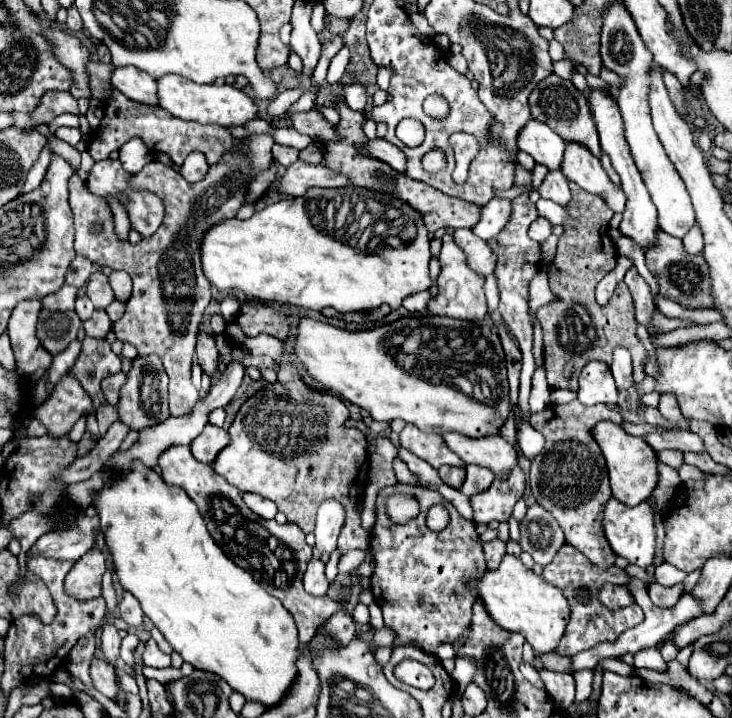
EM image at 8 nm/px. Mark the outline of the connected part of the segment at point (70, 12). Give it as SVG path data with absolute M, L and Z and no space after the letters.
M71 6L71 8L67 8L67 28L69 30L81 30L83 28L83 22L81 22L81 18L79 18L79 12L75 10L75 6Z

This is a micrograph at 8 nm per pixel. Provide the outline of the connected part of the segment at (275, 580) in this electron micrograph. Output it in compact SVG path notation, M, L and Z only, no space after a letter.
M171 446L171 450L165 450L161 456L159 456L159 466L163 470L163 480L167 484L173 484L173 486L179 486L187 492L187 496L197 504L201 516L205 518L207 522L207 528L213 536L213 540L221 546L221 550L241 568L245 568L247 572L253 574L253 578L275 598L281 600L281 604L293 614L295 618L295 624L297 624L297 630L299 630L299 642L301 644L307 644L315 630L333 614L341 608L339 602L333 602L329 596L321 596L321 598L313 598L311 594L307 594L303 590L303 572L307 568L307 562L311 560L311 548L305 544L305 534L301 532L299 526L287 522L283 526L279 526L275 520L263 520L259 518L257 514L253 514L241 500L241 492L231 486L223 476L219 476L211 466L207 466L205 462L199 462L193 454L191 454L191 448L189 446Z

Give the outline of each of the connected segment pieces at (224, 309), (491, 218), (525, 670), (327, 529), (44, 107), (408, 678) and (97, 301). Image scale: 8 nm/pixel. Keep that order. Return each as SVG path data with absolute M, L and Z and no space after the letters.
M225 296L221 302L221 314L225 320L231 320L239 312L239 300L235 296Z
M493 198L485 206L481 206L479 222L471 230L475 236L479 236L483 240L491 240L501 232L501 228L507 224L509 216L511 216L511 200Z
M523 660L520 665L520 671L522 672L523 676L534 686L536 686L537 688L544 688L544 684L538 672L529 663Z
M327 500L319 506L317 512L317 526L315 526L315 548L321 554L331 554L337 548L337 536L343 526L343 506L335 500Z
M47 92L39 100L39 106L31 112L31 120L37 124L51 124L51 118L63 112L79 114L77 100L71 98L69 92Z
M403 660L395 666L395 676L409 684L409 686L415 686L415 688L421 688L421 690L429 690L433 684L435 684L435 678L431 674L431 670L415 660Z
M97 270L91 274L89 284L87 284L87 296L91 298L95 308L107 308L115 300L111 284L103 272Z

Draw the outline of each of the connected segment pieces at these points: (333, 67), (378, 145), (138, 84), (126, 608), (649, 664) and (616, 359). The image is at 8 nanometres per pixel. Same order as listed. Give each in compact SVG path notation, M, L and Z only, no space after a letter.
M344 46L332 59L327 71L326 80L329 84L339 83L346 72L350 60L349 49Z
M377 138L377 140L369 140L369 146L367 146L367 154L369 156L375 156L383 162L387 162L391 168L395 168L397 172L405 172L405 164L407 164L407 156L391 142L383 140L383 138Z
M135 66L115 68L111 74L111 84L123 92L127 98L141 104L157 104L157 84L155 78L135 70Z
M125 592L123 594L123 600L119 602L119 612L121 612L121 618L129 624L129 626L141 626L143 622L143 610L139 606L139 600L133 598L133 594Z
M653 646L649 649L639 650L639 652L634 655L634 666L636 668L649 668L664 672L667 667L667 663L663 660L657 646Z
M621 346L615 348L615 352L613 352L611 372L613 372L613 378L615 378L619 390L629 390L635 384L633 374L631 374L631 354Z

